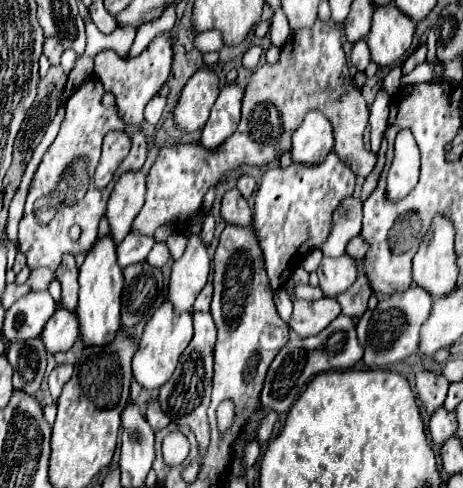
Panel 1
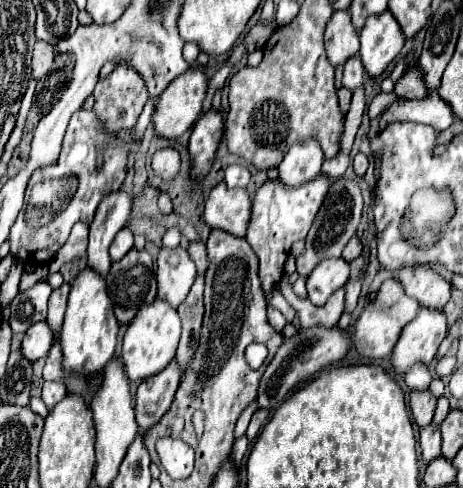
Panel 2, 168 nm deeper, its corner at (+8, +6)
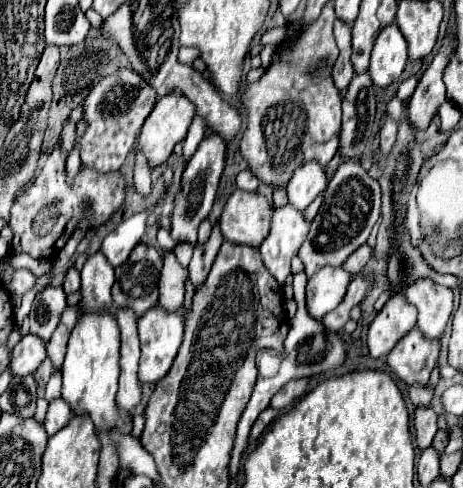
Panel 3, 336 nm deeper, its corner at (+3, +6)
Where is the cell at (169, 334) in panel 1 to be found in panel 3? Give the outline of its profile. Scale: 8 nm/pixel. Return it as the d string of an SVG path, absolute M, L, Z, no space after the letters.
M161 307L149 309L139 317L139 339L141 339L141 361L139 361L139 383L157 383L161 381L177 355L177 349L183 339L183 317L179 313L163 311Z

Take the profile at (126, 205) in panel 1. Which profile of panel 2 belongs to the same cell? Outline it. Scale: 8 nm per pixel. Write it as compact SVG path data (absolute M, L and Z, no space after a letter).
M118 189L118 193L104 195L100 201L94 221L90 223L90 243L88 243L88 267L106 275L110 269L108 247L116 233L126 227L132 211L132 195Z

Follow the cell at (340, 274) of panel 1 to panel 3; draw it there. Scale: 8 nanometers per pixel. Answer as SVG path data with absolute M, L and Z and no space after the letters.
M321 267L307 281L307 311L313 319L325 317L345 297L351 275L343 267Z

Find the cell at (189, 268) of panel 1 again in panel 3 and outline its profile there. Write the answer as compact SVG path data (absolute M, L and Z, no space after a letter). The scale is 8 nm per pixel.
M173 253L165 255L165 265L161 269L159 277L159 299L157 307L165 311L179 311L185 297L185 279L189 277L187 269L179 265Z

